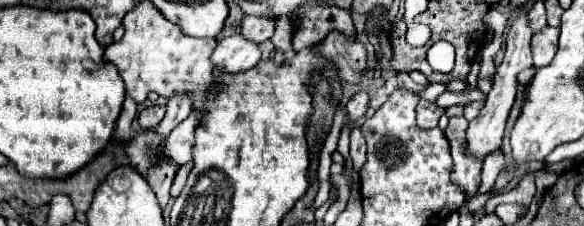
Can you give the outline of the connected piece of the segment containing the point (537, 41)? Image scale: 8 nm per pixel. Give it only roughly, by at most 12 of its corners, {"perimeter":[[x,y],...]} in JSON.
{"perimeter":[[546,26],[532,36],[534,68],[552,62],[558,28]]}

